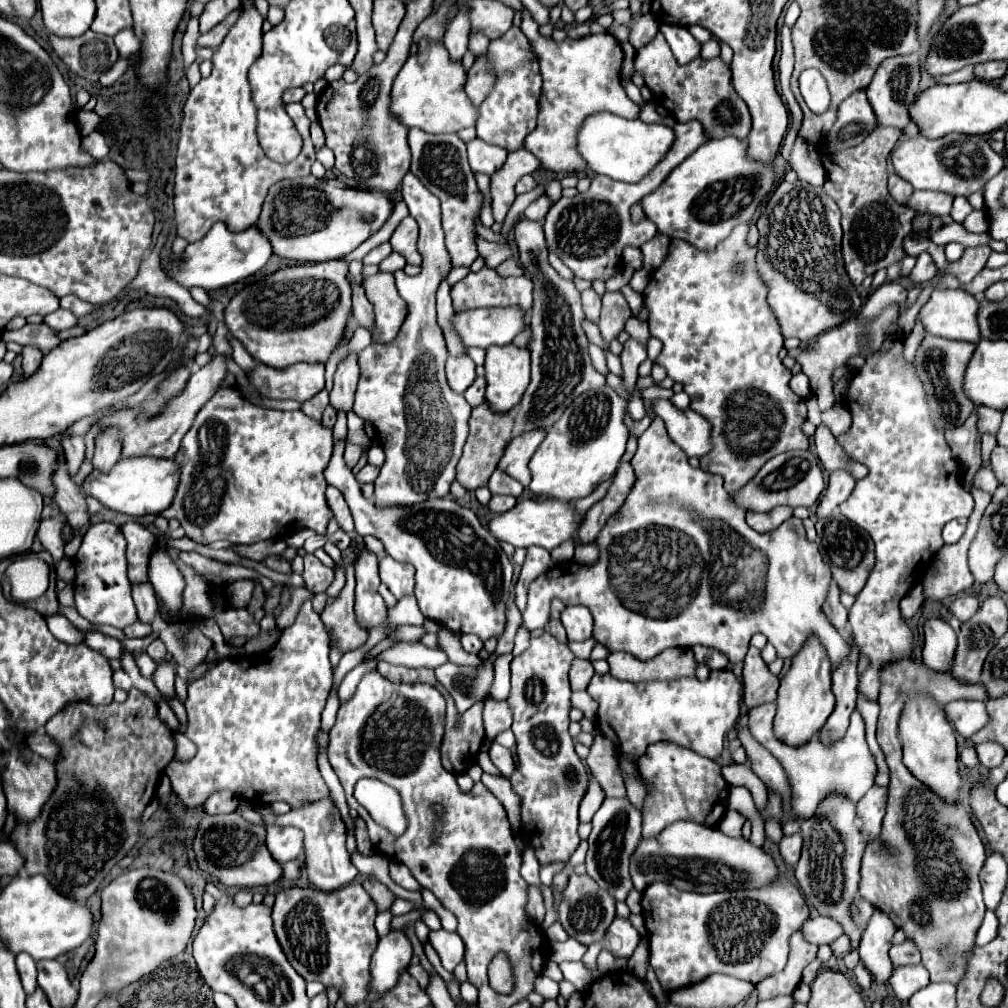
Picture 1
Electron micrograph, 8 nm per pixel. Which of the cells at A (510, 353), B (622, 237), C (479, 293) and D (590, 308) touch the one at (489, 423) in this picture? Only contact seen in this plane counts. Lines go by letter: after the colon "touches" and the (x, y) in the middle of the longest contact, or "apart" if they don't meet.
A: touches (523, 393)
B: touches (544, 236)
C: touches (532, 291)
D: touches (582, 306)

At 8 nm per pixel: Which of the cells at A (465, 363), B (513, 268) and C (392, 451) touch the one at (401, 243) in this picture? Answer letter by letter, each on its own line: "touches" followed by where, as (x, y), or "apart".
A: apart
B: apart
C: touches (417, 239)

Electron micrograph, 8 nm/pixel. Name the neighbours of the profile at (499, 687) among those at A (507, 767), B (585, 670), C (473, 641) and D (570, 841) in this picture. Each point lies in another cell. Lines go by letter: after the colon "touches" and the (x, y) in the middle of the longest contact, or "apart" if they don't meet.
A: apart
B: apart
C: apart
D: touches (510, 678)

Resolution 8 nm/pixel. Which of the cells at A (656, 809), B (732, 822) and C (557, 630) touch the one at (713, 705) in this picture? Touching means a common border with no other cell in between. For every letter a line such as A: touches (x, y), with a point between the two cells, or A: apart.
A: touches (677, 744)
B: apart
C: apart

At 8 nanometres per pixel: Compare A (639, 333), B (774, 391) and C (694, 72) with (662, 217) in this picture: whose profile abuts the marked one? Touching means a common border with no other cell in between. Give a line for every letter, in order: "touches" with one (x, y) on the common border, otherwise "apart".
A: apart
B: touches (716, 246)
C: touches (726, 136)

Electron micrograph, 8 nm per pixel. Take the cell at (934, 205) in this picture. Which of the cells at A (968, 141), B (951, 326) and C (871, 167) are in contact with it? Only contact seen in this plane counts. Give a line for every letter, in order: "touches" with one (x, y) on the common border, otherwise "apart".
A: touches (934, 190)
B: apart
C: touches (912, 209)

